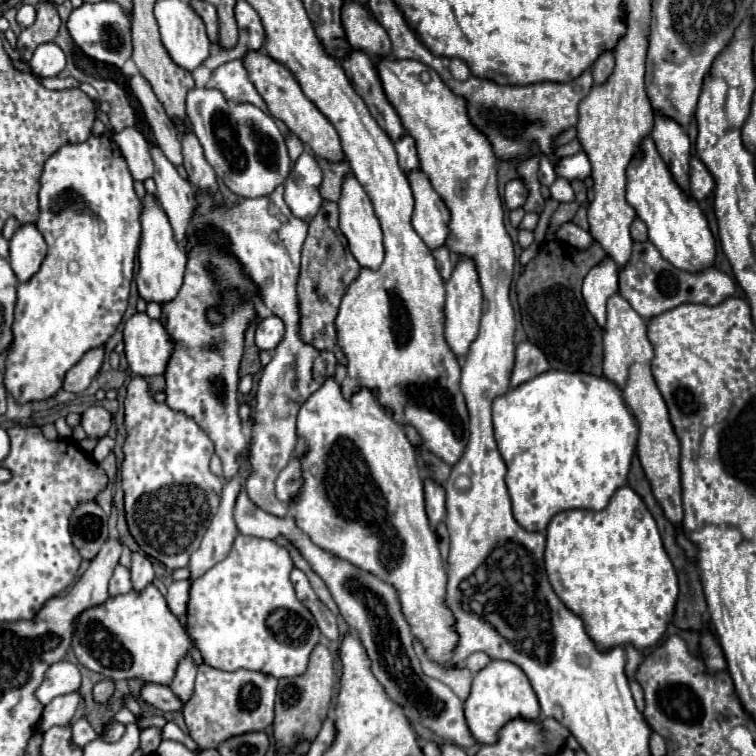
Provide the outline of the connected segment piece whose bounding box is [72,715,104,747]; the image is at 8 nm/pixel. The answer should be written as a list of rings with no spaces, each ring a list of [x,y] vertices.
[[[82,715],[82,717],[72,725],[72,741],[74,741],[76,745],[80,745],[80,747],[88,745],[90,741],[102,739],[102,737],[104,737],[104,733],[96,733],[96,731],[92,729],[92,725],[88,723],[86,715]]]

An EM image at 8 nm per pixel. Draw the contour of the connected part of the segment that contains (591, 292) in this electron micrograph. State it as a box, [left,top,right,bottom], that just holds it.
[582,257,618,327]

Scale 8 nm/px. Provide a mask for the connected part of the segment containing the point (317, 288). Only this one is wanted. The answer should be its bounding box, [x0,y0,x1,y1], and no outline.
[298,201,360,365]

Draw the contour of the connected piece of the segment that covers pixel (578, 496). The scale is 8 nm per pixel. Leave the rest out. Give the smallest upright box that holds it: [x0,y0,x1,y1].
[492,369,638,531]

